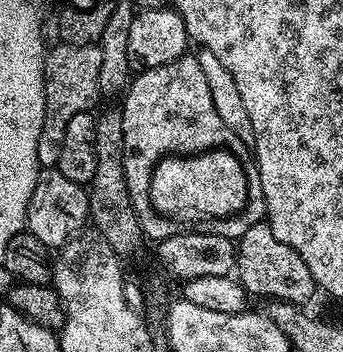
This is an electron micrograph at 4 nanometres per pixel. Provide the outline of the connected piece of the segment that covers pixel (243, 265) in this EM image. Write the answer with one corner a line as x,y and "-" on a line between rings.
267,221
254,224
238,239
234,274
249,295
261,294
267,300
305,304
318,294
314,276
310,276
310,268
306,268
306,260
302,260
294,248
282,244

